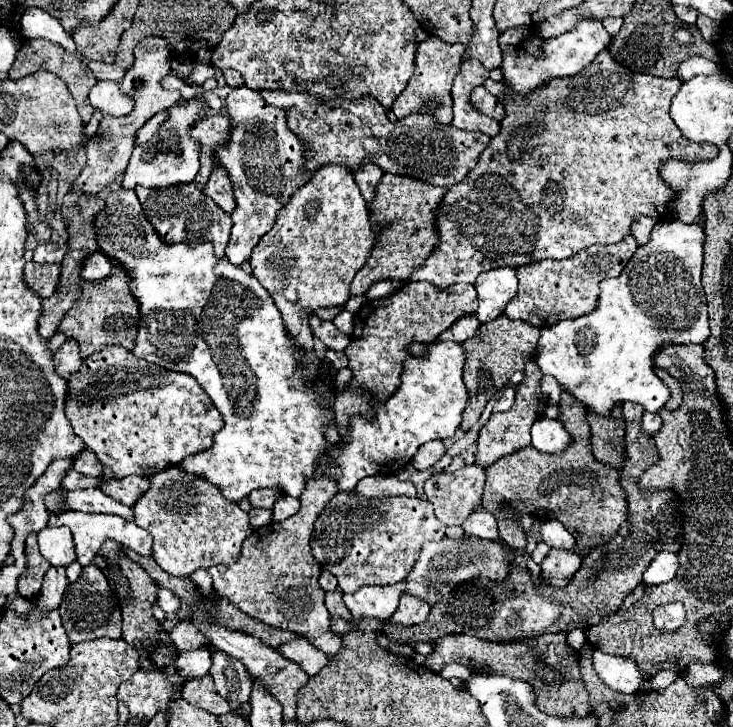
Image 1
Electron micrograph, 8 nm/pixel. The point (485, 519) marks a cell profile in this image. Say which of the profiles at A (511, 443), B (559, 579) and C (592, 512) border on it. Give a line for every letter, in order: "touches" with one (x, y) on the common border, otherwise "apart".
A: apart
B: apart
C: touches (496, 518)

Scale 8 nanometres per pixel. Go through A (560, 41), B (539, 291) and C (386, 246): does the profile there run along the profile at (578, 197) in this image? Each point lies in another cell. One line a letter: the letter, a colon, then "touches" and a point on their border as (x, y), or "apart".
A: touches (558, 78)
B: touches (573, 254)
C: touches (435, 231)

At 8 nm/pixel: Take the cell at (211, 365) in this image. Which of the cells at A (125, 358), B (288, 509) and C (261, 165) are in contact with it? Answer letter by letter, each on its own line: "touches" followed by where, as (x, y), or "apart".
A: touches (200, 386)
B: touches (290, 495)
C: touches (231, 262)

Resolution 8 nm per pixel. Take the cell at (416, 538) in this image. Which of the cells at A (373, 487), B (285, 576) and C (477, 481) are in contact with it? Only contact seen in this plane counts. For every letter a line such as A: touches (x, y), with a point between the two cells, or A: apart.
A: touches (382, 498)
B: touches (312, 532)
C: touches (434, 513)

